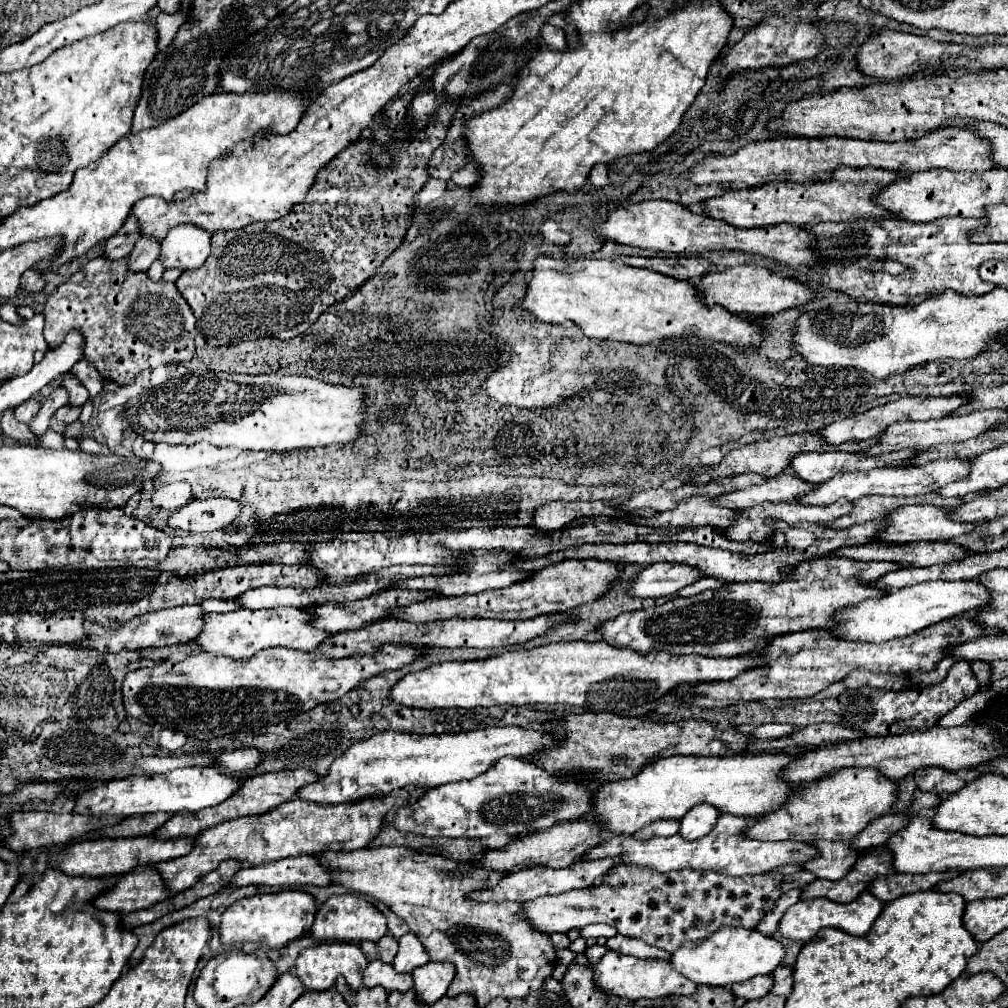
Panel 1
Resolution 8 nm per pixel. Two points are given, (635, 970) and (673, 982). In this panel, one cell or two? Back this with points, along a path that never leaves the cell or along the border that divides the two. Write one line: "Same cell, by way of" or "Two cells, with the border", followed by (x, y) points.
Same cell, by way of (663, 991)

